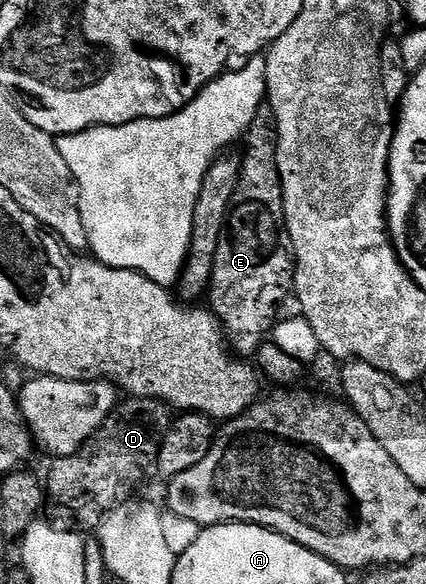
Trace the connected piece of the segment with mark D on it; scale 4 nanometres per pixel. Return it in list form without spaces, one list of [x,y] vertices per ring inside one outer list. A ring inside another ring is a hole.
[[[134,396],[120,401],[111,415],[96,430],[93,437],[75,454],[52,461],[51,471],[45,474],[45,494],[49,499],[50,521],[54,525],[72,532],[95,532],[102,526],[104,520],[118,506],[128,505],[132,501],[131,493],[143,482],[143,477],[156,465],[159,456],[159,445],[169,432],[173,421],[172,407],[155,398],[136,398]]]

